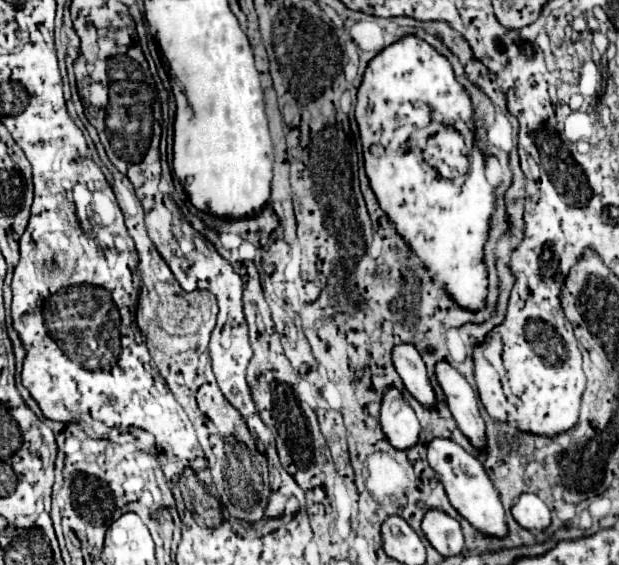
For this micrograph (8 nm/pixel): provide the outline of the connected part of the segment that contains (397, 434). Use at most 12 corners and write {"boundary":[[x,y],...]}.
{"boundary":[[397,388],[383,396],[381,430],[397,450],[419,442],[419,420]]}

